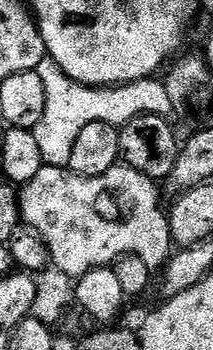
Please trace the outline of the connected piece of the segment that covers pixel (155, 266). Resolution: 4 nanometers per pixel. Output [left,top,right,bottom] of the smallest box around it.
[19,165,175,281]

